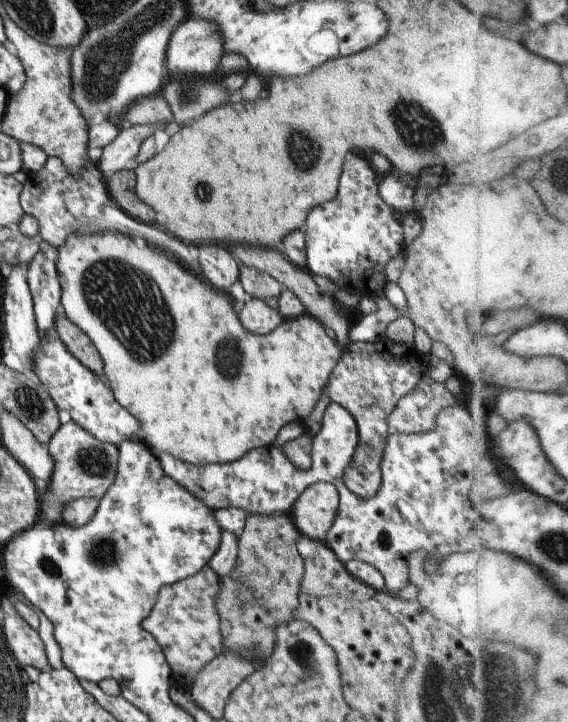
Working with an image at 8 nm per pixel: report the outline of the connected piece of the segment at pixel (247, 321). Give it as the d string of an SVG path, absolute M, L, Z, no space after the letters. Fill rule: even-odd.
M256 297L246 300L244 307L240 310L239 319L245 329L258 335L272 332L284 320L278 309L268 305L264 299Z

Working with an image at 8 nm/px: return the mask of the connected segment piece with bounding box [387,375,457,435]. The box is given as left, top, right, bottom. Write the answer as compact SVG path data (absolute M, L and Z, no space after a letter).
M424 375L414 390L403 396L387 416L389 432L422 434L433 431L441 410L457 404L444 383Z

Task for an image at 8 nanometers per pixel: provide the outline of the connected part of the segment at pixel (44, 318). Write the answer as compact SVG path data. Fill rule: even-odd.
M38 251L26 267L38 332L45 333L55 324L56 310L61 302L61 284L56 262Z

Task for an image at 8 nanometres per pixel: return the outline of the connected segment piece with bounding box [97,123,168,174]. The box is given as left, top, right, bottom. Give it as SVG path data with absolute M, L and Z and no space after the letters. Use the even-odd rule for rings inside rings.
M138 123L137 125L120 125L119 133L102 149L98 160L97 171L112 174L122 169L135 169L138 165L136 156L139 154L143 140L153 137L158 130L166 131L166 123Z

